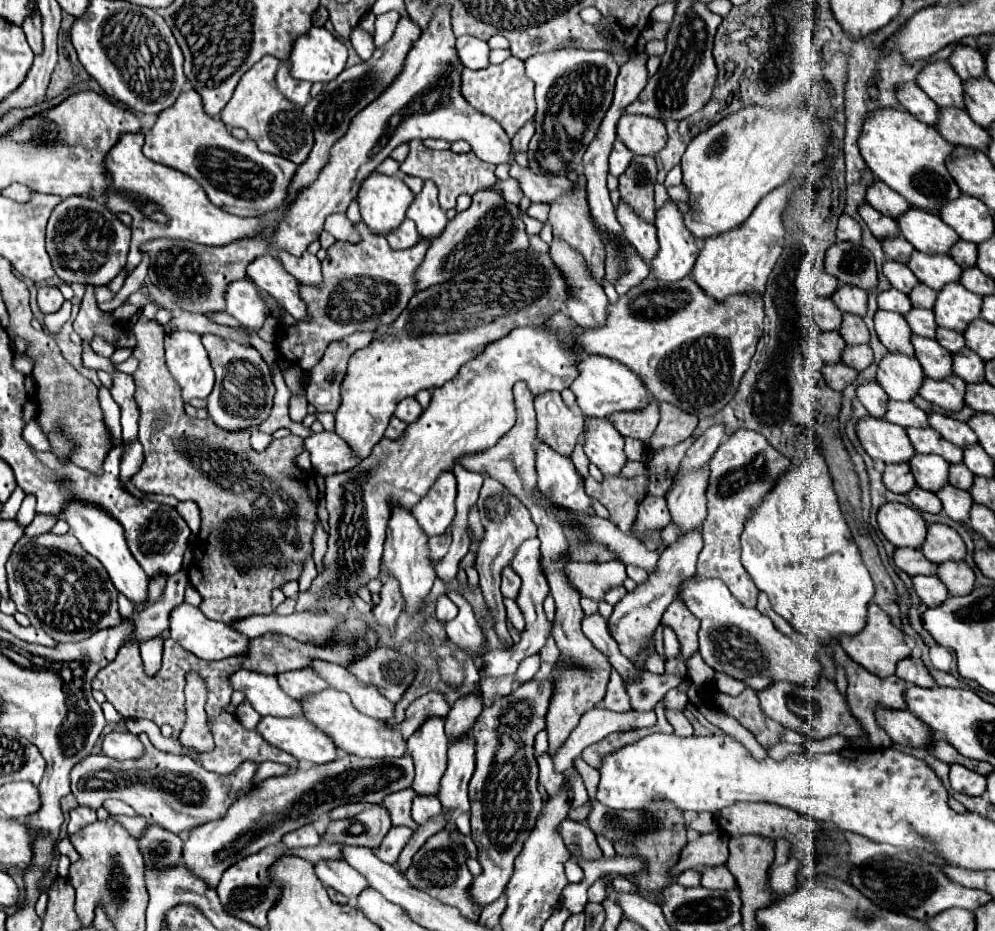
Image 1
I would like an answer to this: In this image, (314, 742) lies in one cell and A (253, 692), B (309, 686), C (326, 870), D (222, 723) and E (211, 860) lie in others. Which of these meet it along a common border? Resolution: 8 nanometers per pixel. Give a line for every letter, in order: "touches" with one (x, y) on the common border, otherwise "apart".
A: touches (282, 717)
B: apart
C: apart
D: touches (277, 747)
E: touches (322, 763)

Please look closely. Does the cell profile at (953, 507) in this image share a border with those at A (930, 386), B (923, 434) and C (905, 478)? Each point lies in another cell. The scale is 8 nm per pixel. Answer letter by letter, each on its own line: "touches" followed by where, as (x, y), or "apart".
A: apart
B: apart
C: apart

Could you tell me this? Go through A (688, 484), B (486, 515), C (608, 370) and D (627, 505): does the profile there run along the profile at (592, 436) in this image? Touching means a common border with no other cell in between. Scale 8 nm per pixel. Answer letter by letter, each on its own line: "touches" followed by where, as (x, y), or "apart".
A: apart
B: apart
C: touches (596, 417)
D: touches (612, 476)

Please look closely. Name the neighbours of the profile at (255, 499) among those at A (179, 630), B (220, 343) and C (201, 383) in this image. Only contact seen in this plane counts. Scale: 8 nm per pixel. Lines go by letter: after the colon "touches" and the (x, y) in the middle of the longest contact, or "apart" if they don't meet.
A: touches (211, 618)
B: touches (224, 429)
C: touches (169, 370)

